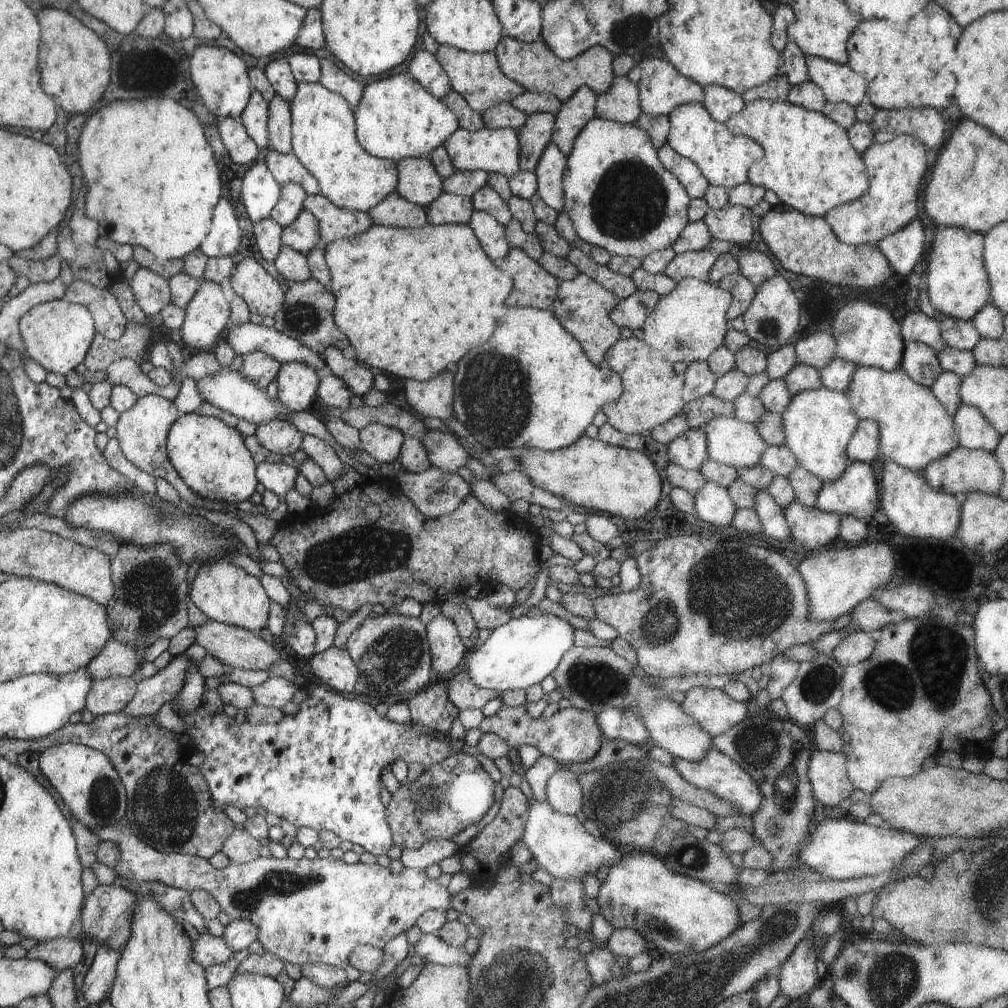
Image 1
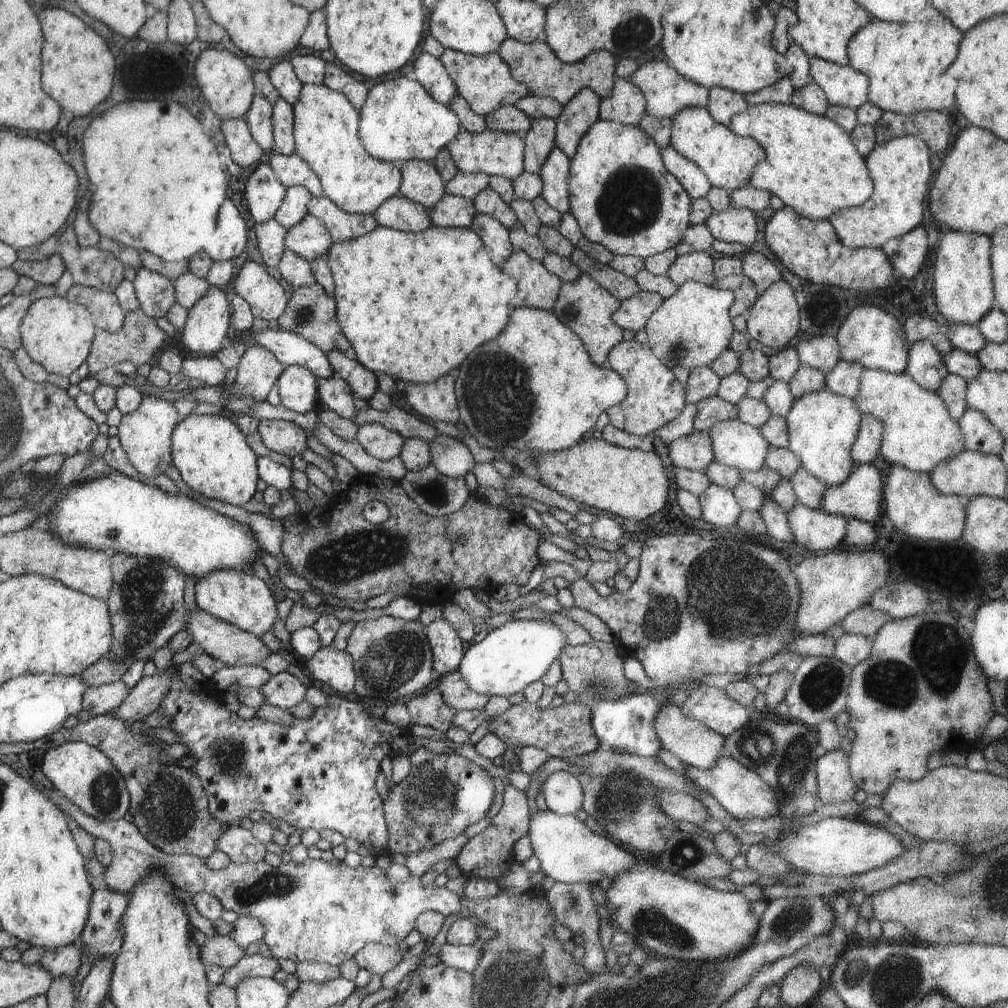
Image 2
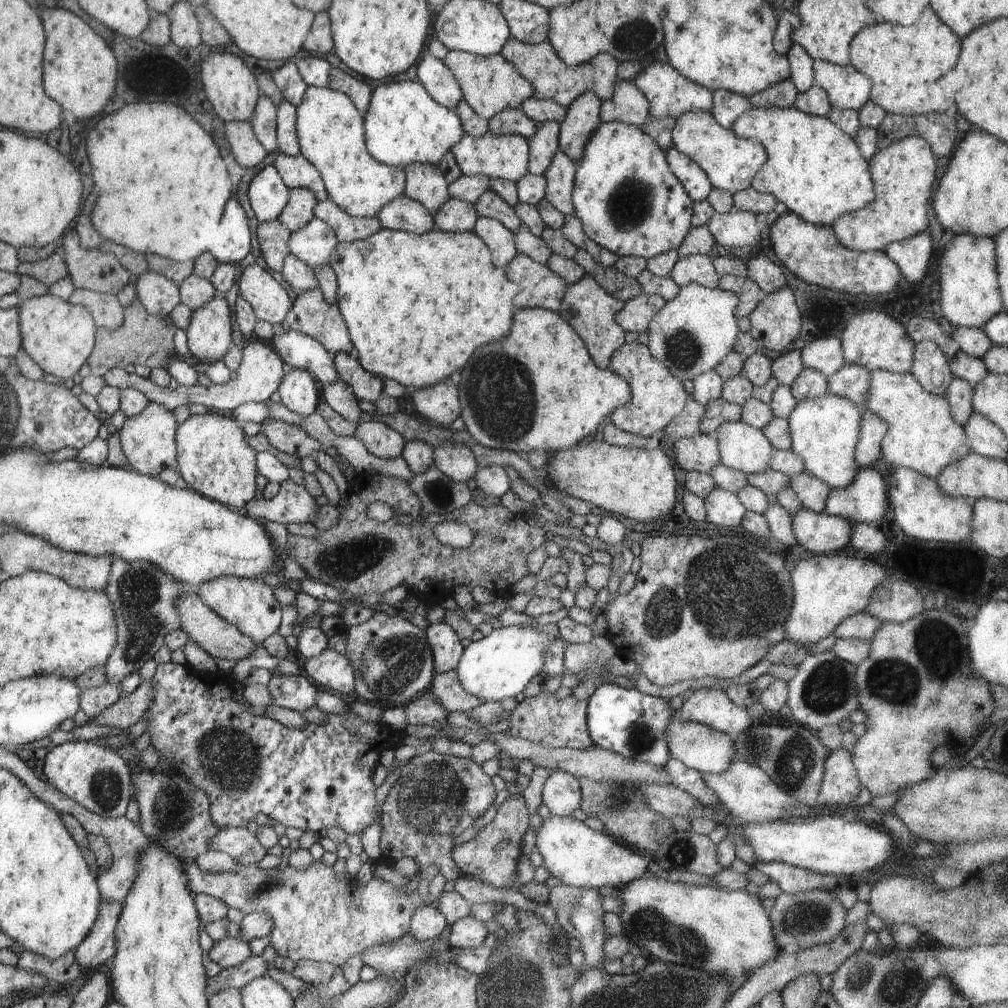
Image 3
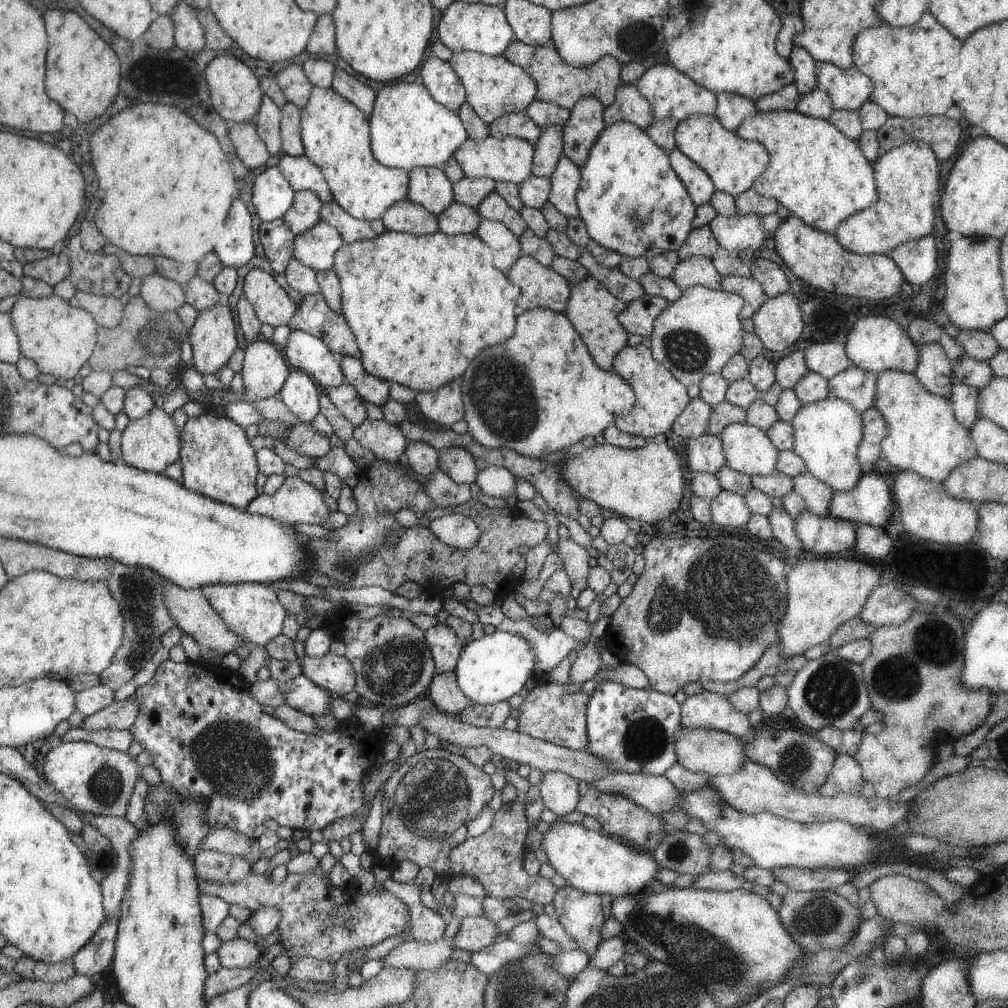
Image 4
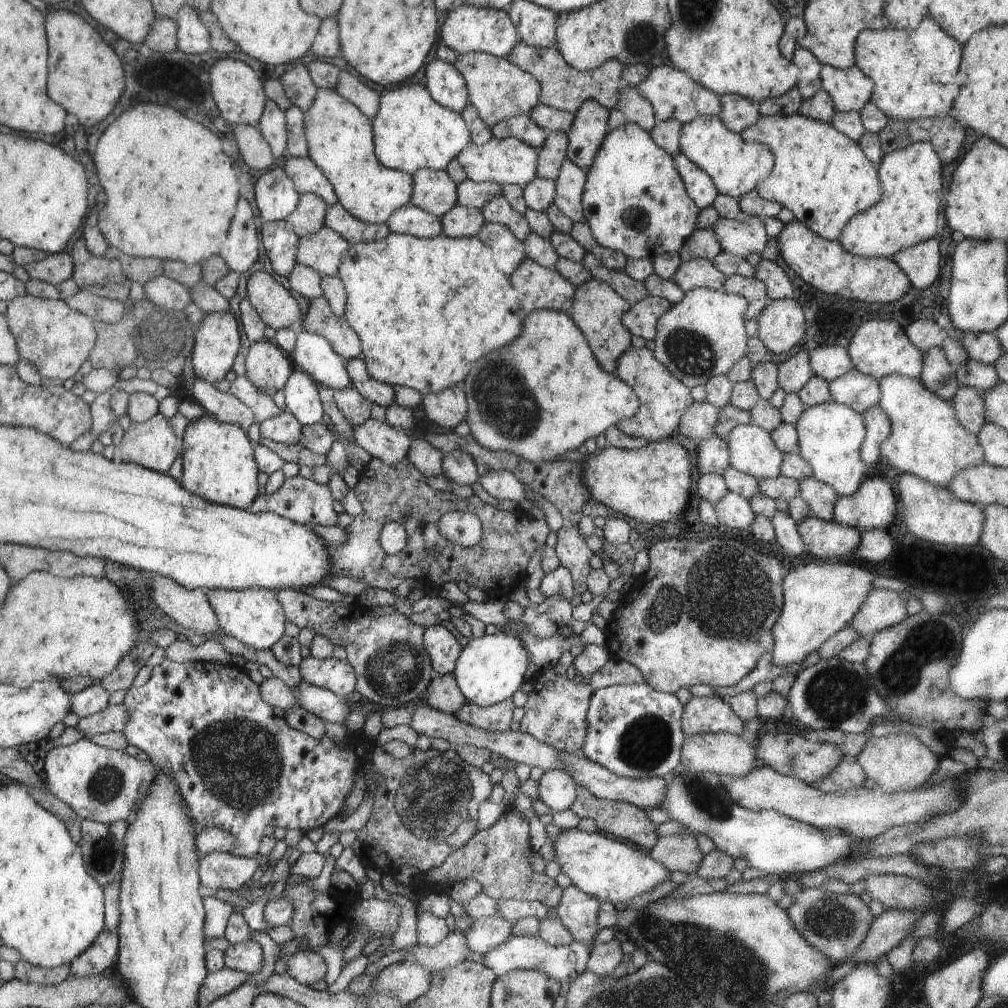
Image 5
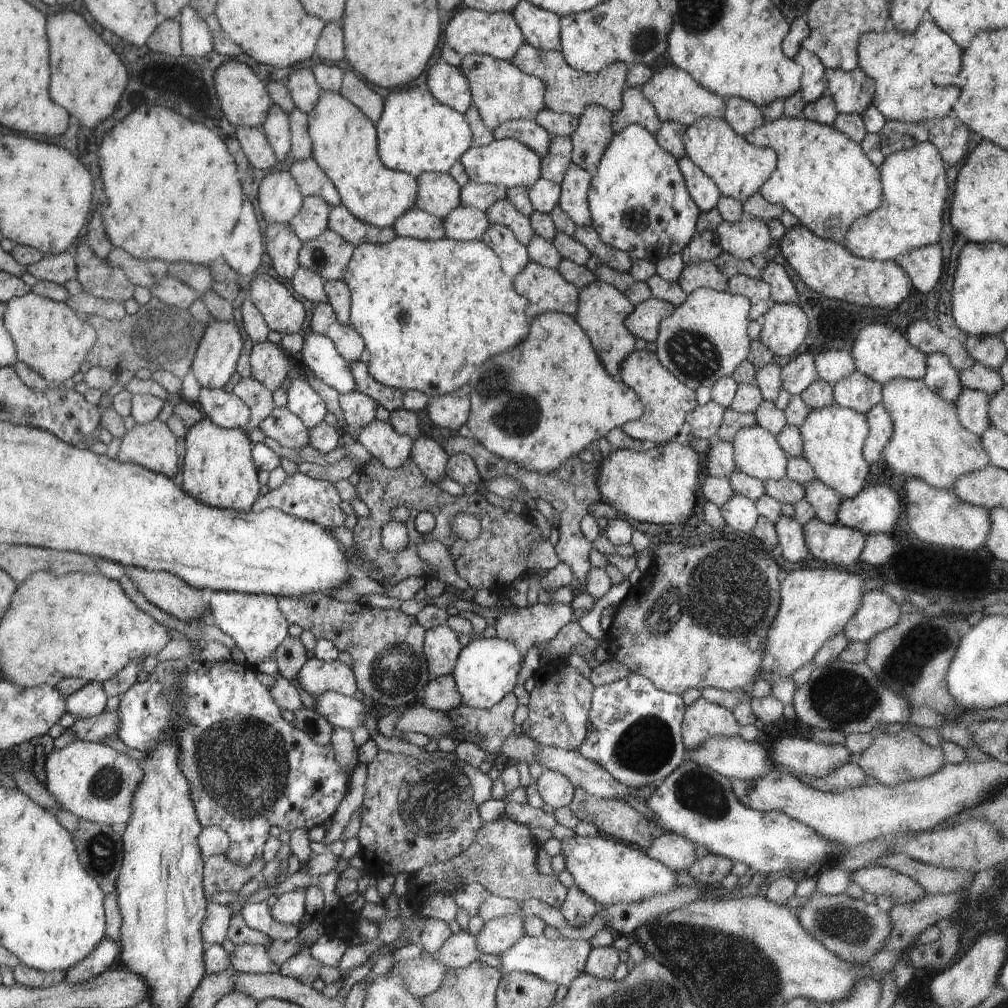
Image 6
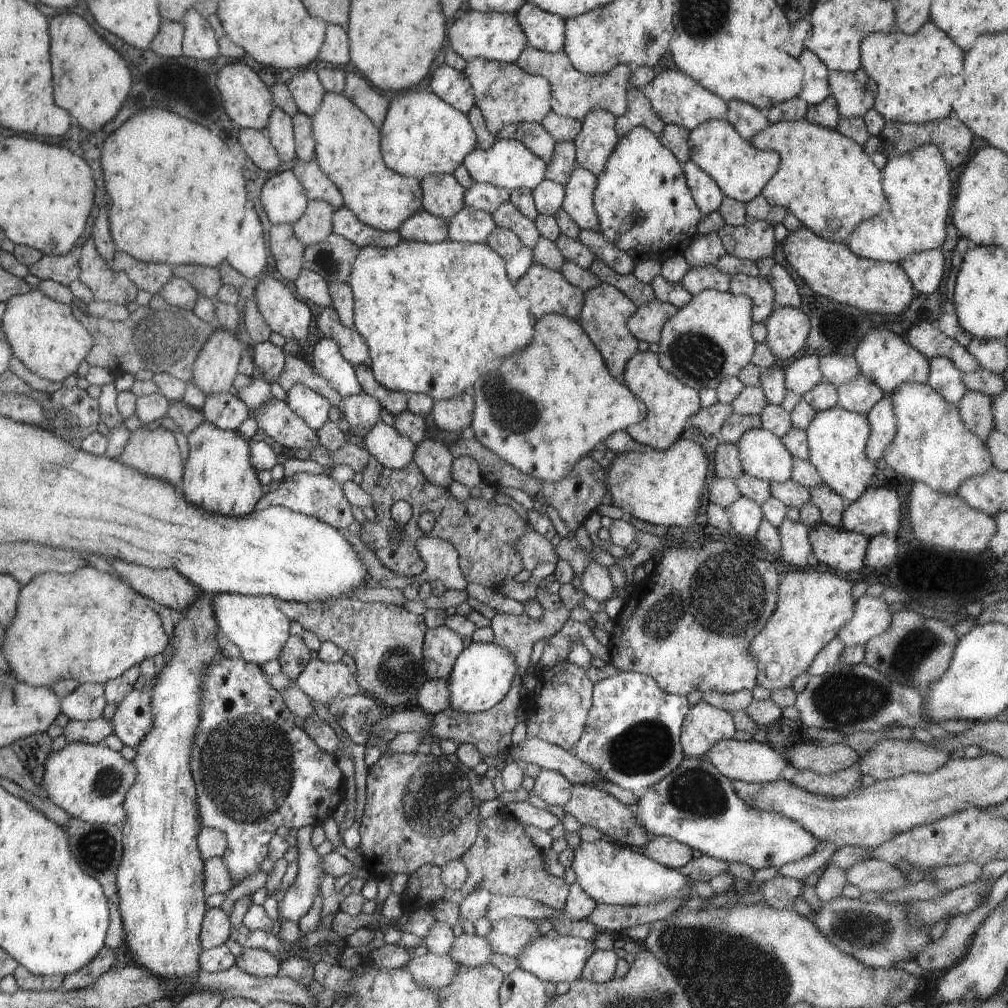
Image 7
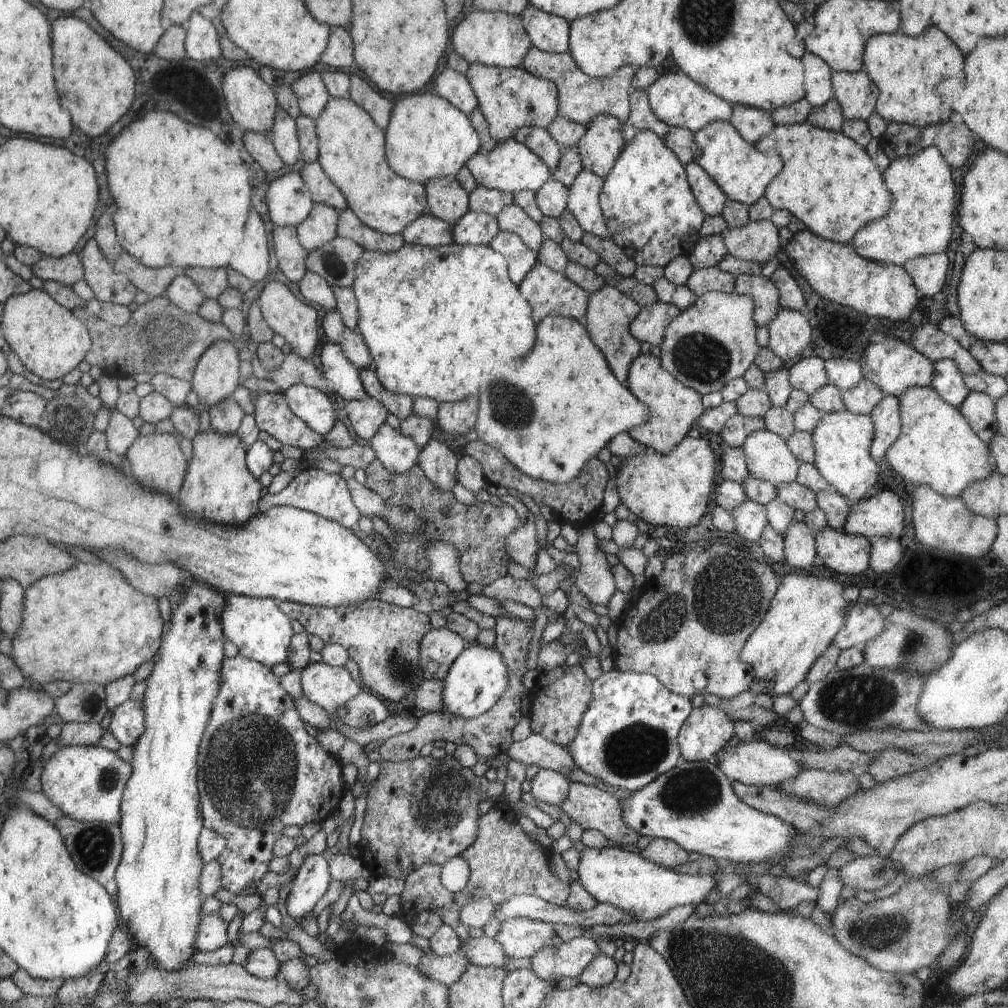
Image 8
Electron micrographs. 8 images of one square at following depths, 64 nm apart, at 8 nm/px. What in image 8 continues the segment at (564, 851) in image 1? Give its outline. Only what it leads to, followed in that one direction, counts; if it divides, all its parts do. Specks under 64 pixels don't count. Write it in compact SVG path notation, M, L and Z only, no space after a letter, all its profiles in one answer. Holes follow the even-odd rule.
M614 846L601 849L586 847L580 852L578 880L599 902L608 903L632 913L637 920L649 921L664 916L671 908L681 904L706 902L706 894L716 889L714 876L701 877L677 873L674 869L646 860L638 852L622 850Z

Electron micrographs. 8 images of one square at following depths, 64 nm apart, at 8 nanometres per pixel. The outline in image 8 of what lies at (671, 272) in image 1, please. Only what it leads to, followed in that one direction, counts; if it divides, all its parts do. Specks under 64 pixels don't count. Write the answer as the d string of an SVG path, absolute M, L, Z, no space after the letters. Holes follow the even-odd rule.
M717 266L702 267L694 268L685 285L699 297L710 291L732 293L736 287L736 280L737 277L733 274L722 272Z

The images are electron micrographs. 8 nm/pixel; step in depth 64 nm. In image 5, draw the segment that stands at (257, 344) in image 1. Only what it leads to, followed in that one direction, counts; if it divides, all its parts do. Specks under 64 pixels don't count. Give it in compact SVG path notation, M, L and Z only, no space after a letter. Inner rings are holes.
M297 329L297 337L294 349L287 353L294 368L301 369L308 373L318 384L331 389L343 389L344 387L351 386L351 380L346 372L347 360L336 354L328 340L323 336L309 333L301 329Z

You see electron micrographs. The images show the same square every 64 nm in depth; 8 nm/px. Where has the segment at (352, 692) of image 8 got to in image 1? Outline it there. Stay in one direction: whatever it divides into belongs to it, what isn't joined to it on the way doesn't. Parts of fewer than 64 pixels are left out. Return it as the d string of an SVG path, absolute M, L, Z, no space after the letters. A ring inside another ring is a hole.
M332 645L309 659L317 682L330 685L336 692L350 694L356 690L361 671L346 649Z

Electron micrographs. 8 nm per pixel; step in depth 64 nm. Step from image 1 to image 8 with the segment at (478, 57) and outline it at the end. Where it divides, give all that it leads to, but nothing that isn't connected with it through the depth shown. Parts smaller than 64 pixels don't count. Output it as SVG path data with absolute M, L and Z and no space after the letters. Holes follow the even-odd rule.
M472 63L465 75L472 84L480 102L480 112L488 121L488 130L498 143L513 138L513 132L520 127L547 128L558 117L558 92L552 81L534 76L524 67L497 67Z

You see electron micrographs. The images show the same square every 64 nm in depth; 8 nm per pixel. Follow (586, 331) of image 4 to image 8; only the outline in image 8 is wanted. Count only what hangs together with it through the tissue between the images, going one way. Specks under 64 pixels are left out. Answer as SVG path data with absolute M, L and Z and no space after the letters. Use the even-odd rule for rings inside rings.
M608 283L599 291L589 293L583 324L592 342L606 357L608 366L614 373L614 376L624 384L626 384L626 379L629 376L630 363L634 362L637 356L641 354L641 341L633 335L632 330L629 328L630 323L640 314L641 307L641 305L634 302L633 297Z

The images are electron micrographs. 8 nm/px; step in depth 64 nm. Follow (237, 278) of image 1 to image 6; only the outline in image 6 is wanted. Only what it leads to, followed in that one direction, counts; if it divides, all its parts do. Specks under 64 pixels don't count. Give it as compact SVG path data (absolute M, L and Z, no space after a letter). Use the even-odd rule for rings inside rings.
M262 273L250 283L249 293L250 300L264 317L269 330L281 334L302 333L306 310L284 284Z

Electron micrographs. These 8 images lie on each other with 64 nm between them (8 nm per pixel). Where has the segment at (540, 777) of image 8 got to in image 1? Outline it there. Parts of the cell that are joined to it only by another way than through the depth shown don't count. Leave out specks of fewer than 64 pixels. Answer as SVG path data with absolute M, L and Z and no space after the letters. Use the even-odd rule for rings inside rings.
M558 769L548 779L545 798L559 813L575 815L584 806L585 793L578 774Z

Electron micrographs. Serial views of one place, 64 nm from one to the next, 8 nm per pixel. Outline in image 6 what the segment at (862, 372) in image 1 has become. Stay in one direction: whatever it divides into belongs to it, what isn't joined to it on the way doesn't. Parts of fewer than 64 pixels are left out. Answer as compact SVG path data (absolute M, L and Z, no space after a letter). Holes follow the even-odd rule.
M897 378L882 385L881 403L893 417L893 438L884 448L884 460L891 468L900 472L902 478L916 477L938 489L952 489L955 480L964 473L979 471L989 465L989 456L977 434L962 426L953 401L947 401L934 392L922 379Z

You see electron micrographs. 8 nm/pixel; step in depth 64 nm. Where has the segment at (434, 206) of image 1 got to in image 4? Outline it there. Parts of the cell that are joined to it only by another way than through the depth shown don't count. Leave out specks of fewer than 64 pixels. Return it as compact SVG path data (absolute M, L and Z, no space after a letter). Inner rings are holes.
M457 200L437 216L439 230L447 235L472 234L478 228L481 219L475 208Z

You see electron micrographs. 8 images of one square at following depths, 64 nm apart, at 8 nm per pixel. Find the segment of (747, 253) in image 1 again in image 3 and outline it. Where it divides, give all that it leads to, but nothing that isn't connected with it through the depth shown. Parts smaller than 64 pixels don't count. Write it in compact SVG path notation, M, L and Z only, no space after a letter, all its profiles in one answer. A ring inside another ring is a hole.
M759 250L747 259L747 276L766 294L781 289L786 284L782 268Z

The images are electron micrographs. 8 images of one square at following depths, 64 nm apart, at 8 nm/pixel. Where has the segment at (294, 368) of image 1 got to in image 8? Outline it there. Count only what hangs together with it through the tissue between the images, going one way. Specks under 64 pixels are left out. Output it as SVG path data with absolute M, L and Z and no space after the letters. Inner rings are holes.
M295 384L282 394L286 397L292 412L303 420L314 432L324 436L334 426L332 400L325 392L309 385Z

